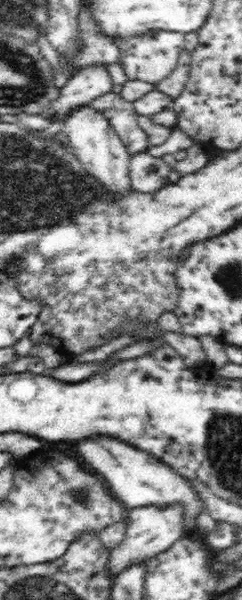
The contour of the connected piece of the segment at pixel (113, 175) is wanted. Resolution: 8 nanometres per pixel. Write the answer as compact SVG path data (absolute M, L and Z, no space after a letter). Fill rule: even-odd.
M81 105L75 108L75 111L71 111L66 120L54 119L45 129L34 131L33 134L41 140L46 140L54 139L59 132L67 136L68 145L78 157L80 164L101 184L102 189L112 195L127 196L132 189L131 178L129 178L129 154L125 144L105 116L99 114L90 105Z

